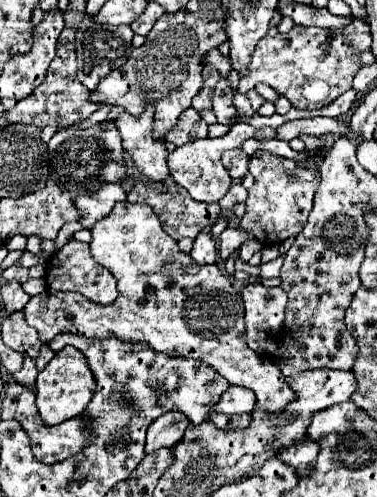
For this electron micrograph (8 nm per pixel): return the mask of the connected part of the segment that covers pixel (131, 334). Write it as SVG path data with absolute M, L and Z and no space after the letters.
M118 202L112 212L100 220L92 230L90 242L92 254L106 254L116 260L116 280L118 280L118 298L112 304L92 304L78 292L56 292L44 290L38 296L32 296L26 304L26 320L40 334L40 340L46 344L56 334L72 332L86 338L106 338L116 336L126 342L148 342L156 352L164 352L170 356L194 358L210 364L218 374L222 374L230 384L244 386L256 394L256 408L264 410L280 410L294 400L292 388L286 384L280 368L268 358L260 356L246 346L244 336L244 304L240 294L232 288L230 278L226 278L216 264L194 264L190 254L178 250L176 240L172 240L162 226L158 216L146 204L130 204Z

